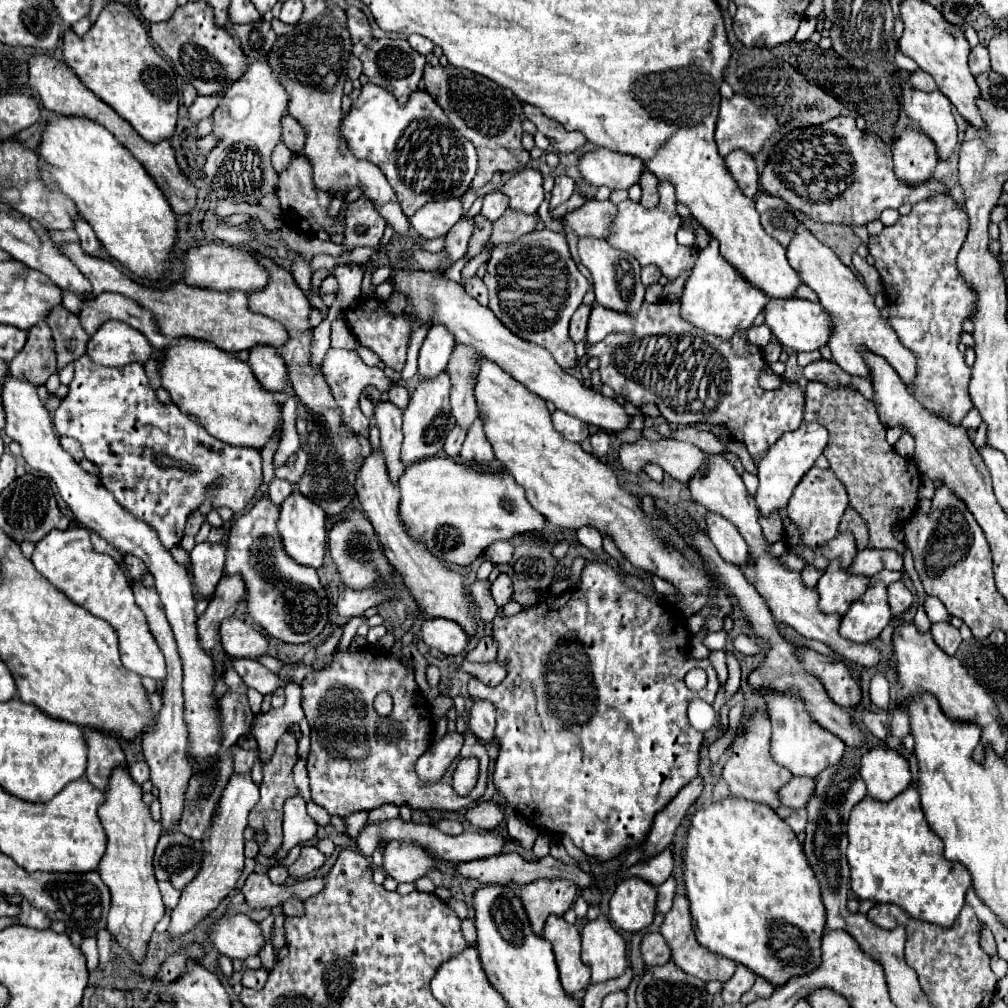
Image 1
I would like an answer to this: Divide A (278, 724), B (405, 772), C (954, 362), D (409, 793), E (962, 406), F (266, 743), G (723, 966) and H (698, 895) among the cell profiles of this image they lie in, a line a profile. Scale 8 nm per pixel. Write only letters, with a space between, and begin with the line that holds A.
A F
B D
C E
G
H

